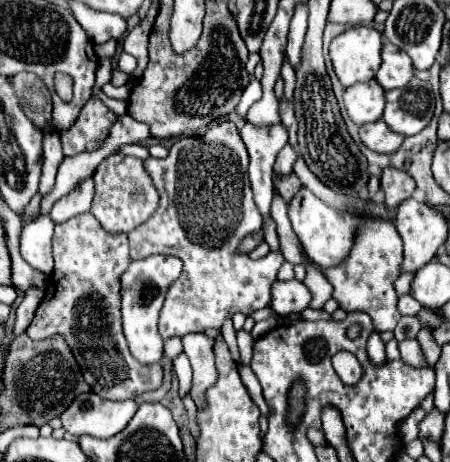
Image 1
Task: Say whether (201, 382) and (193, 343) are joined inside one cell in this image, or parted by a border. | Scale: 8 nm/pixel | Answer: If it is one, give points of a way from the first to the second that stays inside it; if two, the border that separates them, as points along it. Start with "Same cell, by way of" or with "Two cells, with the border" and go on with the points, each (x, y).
Same cell, by way of (198, 363)

